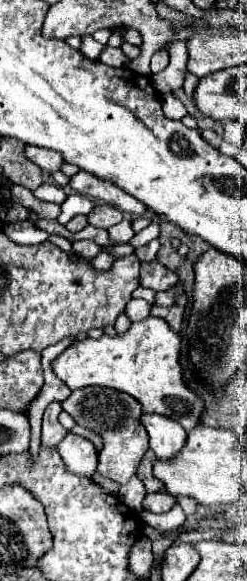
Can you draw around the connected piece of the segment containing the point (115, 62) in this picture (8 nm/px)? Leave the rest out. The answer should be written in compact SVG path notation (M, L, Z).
M110 45L104 47L98 61L102 61L104 65L112 65L112 67L128 67L128 63L130 63L130 59L122 53L122 49L114 49Z

